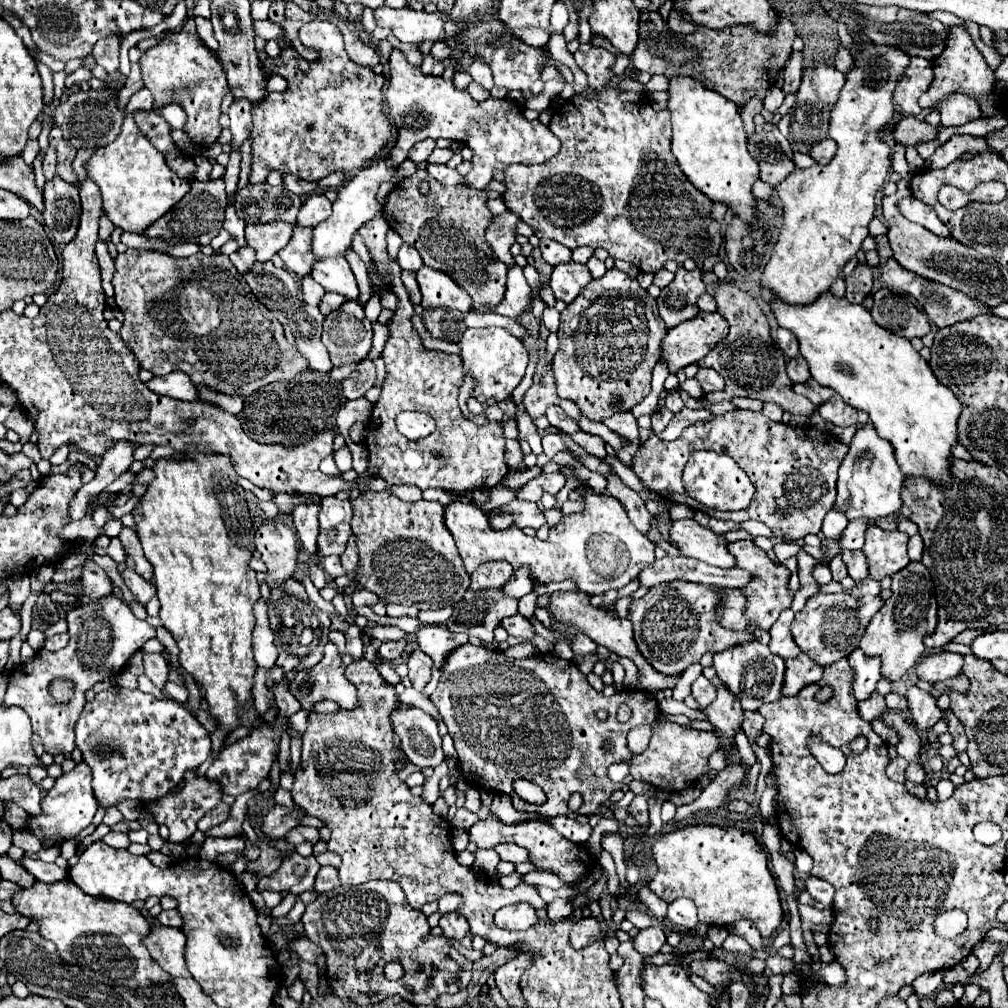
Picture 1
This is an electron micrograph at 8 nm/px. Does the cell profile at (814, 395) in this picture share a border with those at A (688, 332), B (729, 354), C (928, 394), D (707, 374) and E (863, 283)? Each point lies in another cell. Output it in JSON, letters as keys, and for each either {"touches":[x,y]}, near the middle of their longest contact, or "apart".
{"A":"apart","B":{"touches":[802,395]},"C":{"touches":[823,385]},"D":"apart","E":"apart"}

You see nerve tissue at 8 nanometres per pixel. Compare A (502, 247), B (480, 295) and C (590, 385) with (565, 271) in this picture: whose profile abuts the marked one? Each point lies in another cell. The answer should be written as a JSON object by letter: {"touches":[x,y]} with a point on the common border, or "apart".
{"A":"apart","B":"apart","C":{"touches":[581,291]}}

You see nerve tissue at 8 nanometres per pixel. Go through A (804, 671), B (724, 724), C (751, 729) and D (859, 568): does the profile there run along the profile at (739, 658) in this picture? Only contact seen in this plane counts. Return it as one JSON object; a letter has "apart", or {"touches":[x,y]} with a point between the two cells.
{"A":{"touches":[783,678]},"B":{"touches":[730,690]},"C":{"touches":[749,710]},"D":"apart"}

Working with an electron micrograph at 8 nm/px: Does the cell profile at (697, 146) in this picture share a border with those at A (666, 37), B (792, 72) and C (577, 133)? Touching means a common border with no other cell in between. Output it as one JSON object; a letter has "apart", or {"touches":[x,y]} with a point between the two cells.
{"A":{"touches":[707,88]},"B":"apart","C":{"touches":[678,164]}}

